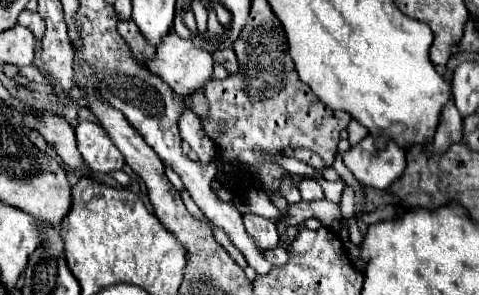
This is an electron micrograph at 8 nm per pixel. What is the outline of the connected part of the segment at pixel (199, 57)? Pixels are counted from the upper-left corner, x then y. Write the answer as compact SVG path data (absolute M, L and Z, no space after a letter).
M169 33L163 39L163 43L159 45L155 57L147 63L147 67L155 75L159 75L181 97L193 95L197 89L201 89L205 83L209 83L213 79L213 57L211 57L211 53L195 47L191 43L191 39L181 39L175 33Z

